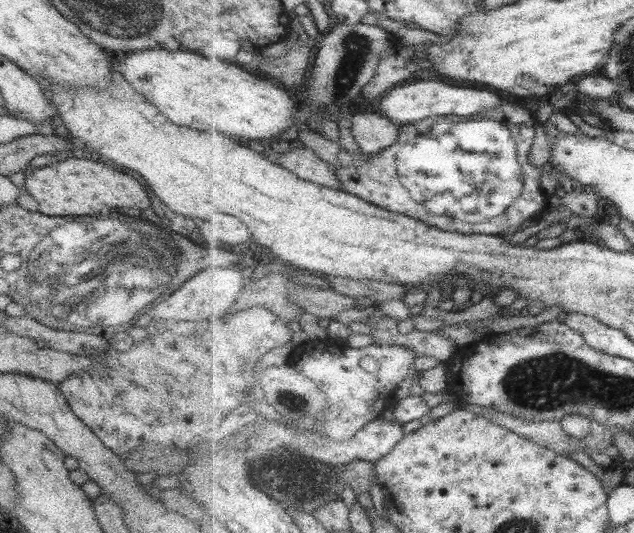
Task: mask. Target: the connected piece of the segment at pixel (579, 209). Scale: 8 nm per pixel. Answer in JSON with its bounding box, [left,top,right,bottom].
[547,187,601,218]

